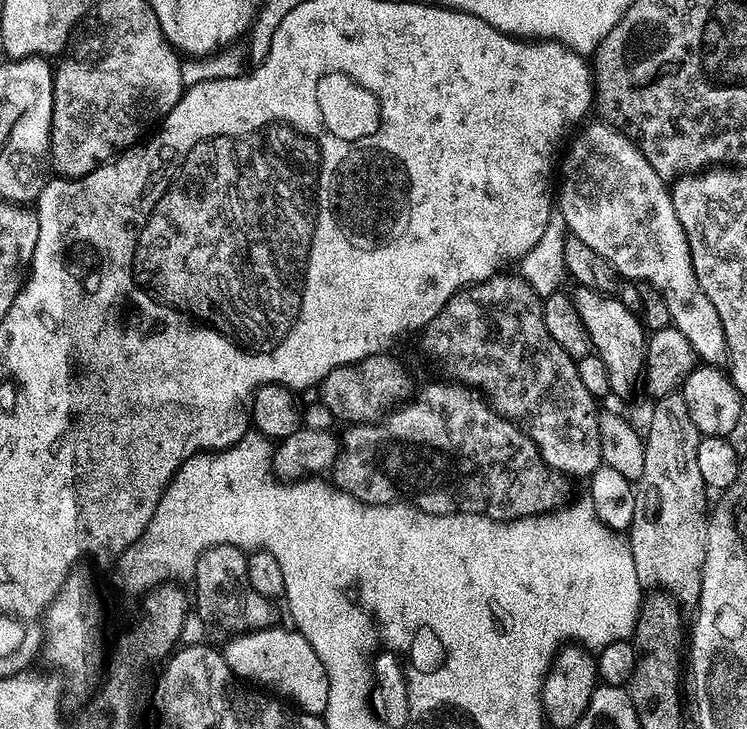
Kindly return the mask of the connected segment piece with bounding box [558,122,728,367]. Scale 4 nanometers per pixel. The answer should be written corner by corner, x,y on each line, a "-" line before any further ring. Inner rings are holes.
603,122
588,125
563,153
562,182
558,184
558,212
569,233
586,246
610,261
617,275
623,279
646,280
662,290
660,298
670,312
672,324
682,331
696,350
697,357
708,366
725,367
728,362
728,343
718,310
706,297
694,273
693,256
689,240
682,230
682,224
674,211
671,189
654,170
645,155
624,132

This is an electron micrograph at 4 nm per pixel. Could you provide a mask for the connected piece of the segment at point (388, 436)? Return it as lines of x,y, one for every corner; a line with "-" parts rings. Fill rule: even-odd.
443,383
428,384
421,392
419,389
411,402
389,412
382,422
349,427
342,442
342,453
334,465
335,483
373,506
391,505
412,488
411,503
435,516
469,512
491,520
517,520
555,512
561,507
566,497
560,492
548,492
549,466
527,432
519,424
499,416
487,400
468,385

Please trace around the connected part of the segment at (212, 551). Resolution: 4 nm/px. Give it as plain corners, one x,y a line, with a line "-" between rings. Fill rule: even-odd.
229,544
205,548
203,554
196,557
194,612
210,627
217,628
220,632
229,632
228,636
232,638
243,636
246,632
273,627
277,623
277,605
262,598
262,594
258,594
258,590
250,586
250,578
246,574
247,565
245,549

